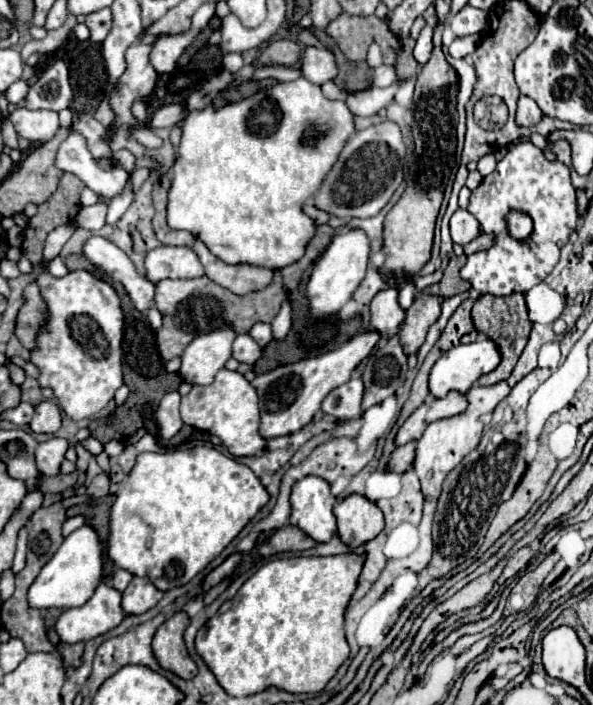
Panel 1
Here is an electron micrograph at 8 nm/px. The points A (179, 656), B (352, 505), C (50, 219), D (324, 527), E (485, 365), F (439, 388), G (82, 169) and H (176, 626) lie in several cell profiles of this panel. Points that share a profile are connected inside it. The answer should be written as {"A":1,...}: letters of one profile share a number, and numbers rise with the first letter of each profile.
{"A":1,"B":2,"C":3,"D":4,"E":5,"F":5,"G":6,"H":1}

